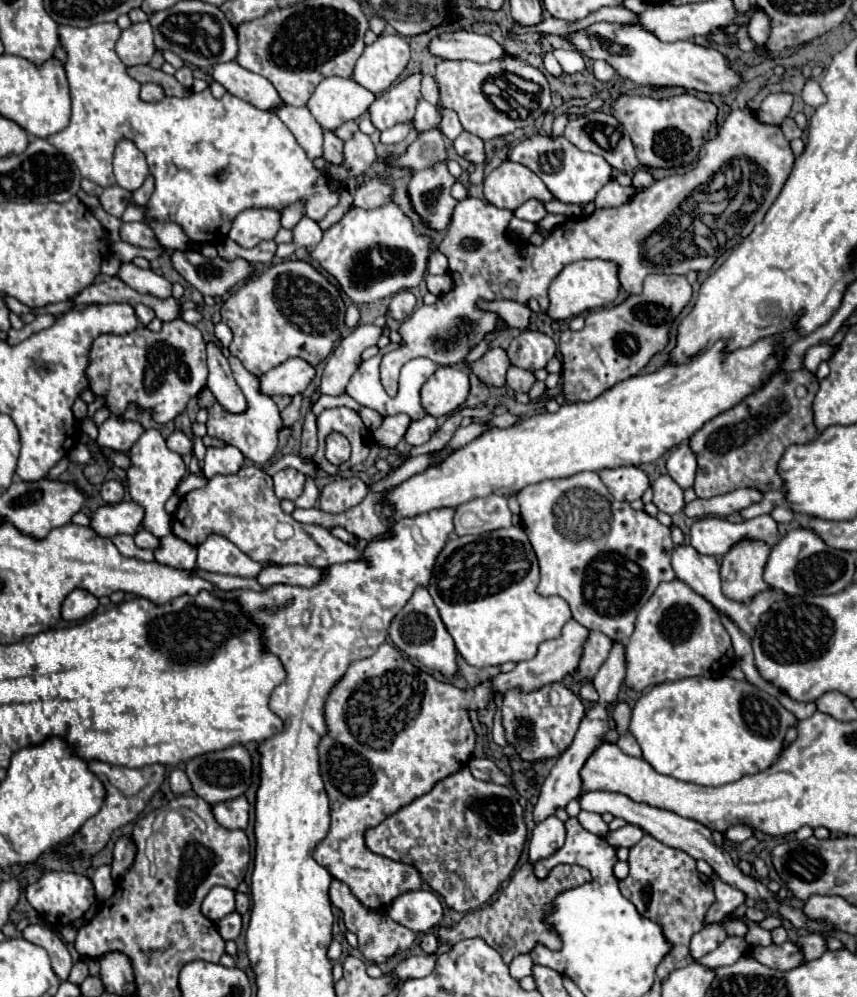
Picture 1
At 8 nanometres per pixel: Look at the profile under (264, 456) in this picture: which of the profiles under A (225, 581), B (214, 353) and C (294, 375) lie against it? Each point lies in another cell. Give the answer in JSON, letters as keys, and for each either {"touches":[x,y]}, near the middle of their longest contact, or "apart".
{"A":"apart","B":{"touches":[237,386]},"C":{"touches":[259,391]}}

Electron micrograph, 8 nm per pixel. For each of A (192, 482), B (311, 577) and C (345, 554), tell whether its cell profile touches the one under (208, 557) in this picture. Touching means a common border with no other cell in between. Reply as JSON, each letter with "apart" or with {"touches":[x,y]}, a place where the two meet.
{"A":"apart","B":{"touches":[260,570]},"C":{"touches":[233,544]}}

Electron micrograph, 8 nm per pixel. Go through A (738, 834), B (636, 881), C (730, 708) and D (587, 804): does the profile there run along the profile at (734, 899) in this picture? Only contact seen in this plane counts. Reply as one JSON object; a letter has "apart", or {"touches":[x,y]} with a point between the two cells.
{"A":"apart","B":{"touches":[713,901]},"C":"apart","D":{"touches":[731,884]}}

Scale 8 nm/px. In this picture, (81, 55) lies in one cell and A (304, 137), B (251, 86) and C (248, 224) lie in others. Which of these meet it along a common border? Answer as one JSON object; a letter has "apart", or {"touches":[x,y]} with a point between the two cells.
{"A":{"touches":[293,135]},"B":{"touches":[249,102]},"C":{"touches":[250,208]}}

